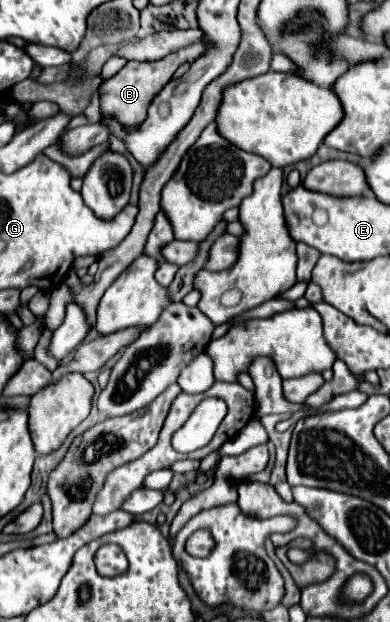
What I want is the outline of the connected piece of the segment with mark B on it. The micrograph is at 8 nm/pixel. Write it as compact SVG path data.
M196 42L190 48L182 48L182 50L178 50L174 54L168 54L166 58L156 60L156 62L130 60L120 72L116 72L110 78L104 78L100 88L98 88L102 118L116 118L126 128L138 126L140 122L146 120L146 112L148 112L148 106L152 104L152 98L160 92L160 88L164 88L164 84L172 78L176 68L184 62L194 62L196 58L200 58L204 54L204 50L206 50L206 44Z

